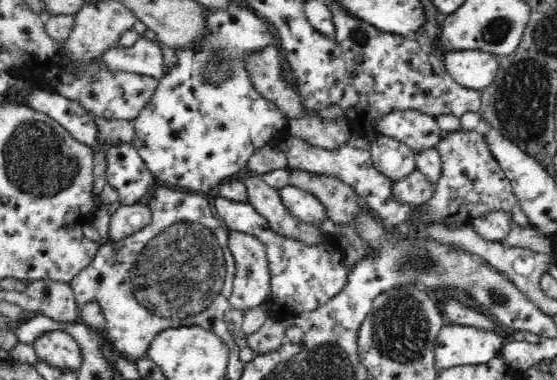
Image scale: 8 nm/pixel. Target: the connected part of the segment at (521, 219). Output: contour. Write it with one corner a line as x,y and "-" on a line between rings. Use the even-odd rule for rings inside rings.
461,129
451,133
444,132
435,148
440,152
442,173
435,184
433,196
422,206
426,215
421,216
421,220
425,224
467,225
485,212
504,210
511,214
513,222
528,226
527,215
521,211
510,180
495,160
483,133

